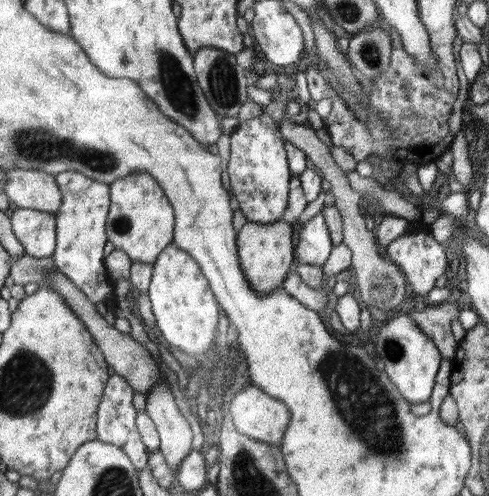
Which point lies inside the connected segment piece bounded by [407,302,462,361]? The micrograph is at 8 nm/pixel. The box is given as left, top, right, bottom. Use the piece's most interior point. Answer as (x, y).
(434, 322)

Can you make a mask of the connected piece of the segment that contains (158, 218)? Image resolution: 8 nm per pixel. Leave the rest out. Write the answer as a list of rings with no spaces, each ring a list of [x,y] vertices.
[[[134,174],[109,185],[110,210],[106,219],[106,234],[115,248],[122,250],[133,262],[154,264],[158,255],[174,234],[175,216],[168,198],[154,178],[148,174]]]

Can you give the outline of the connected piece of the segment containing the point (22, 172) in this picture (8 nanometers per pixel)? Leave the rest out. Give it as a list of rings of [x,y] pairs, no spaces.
[[[14,168],[6,170],[6,188],[10,202],[17,208],[28,208],[56,214],[62,205],[55,175],[41,170]]]

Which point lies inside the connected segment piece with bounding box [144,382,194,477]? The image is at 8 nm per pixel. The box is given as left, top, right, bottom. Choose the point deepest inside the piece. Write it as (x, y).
(175, 433)

